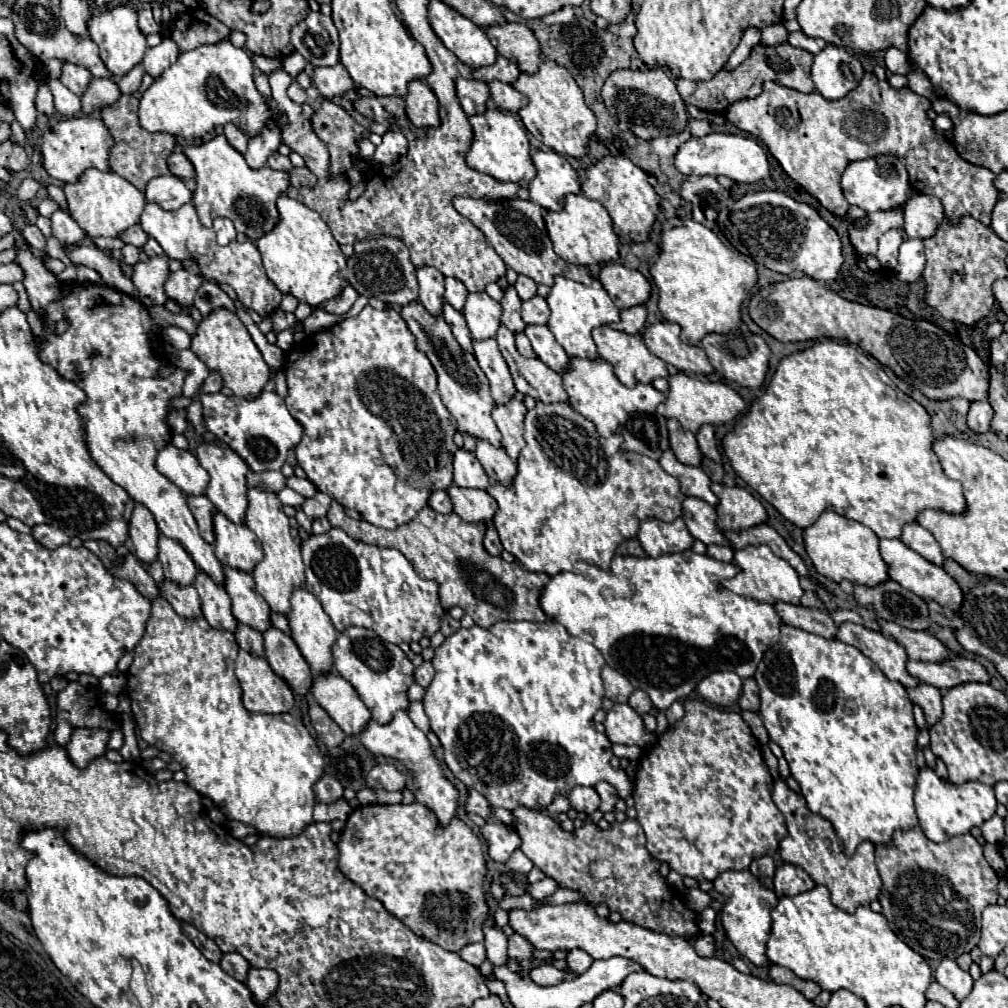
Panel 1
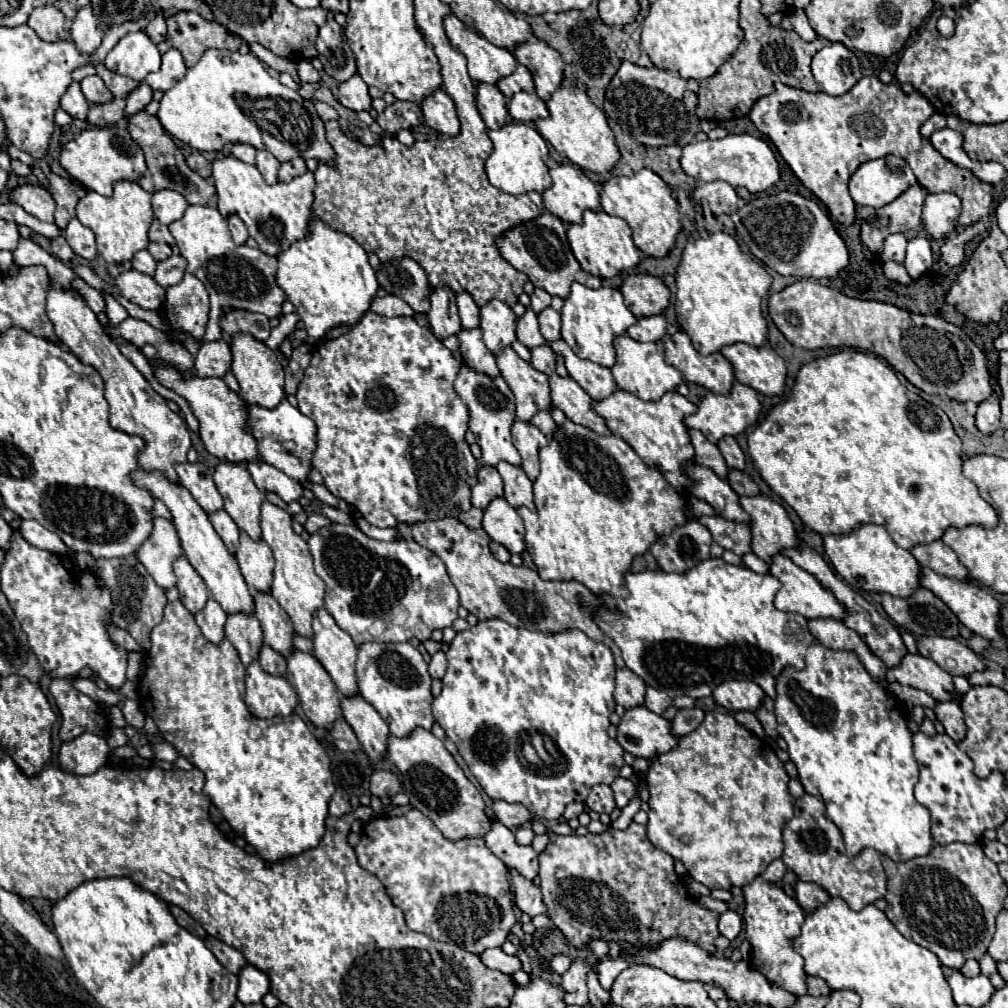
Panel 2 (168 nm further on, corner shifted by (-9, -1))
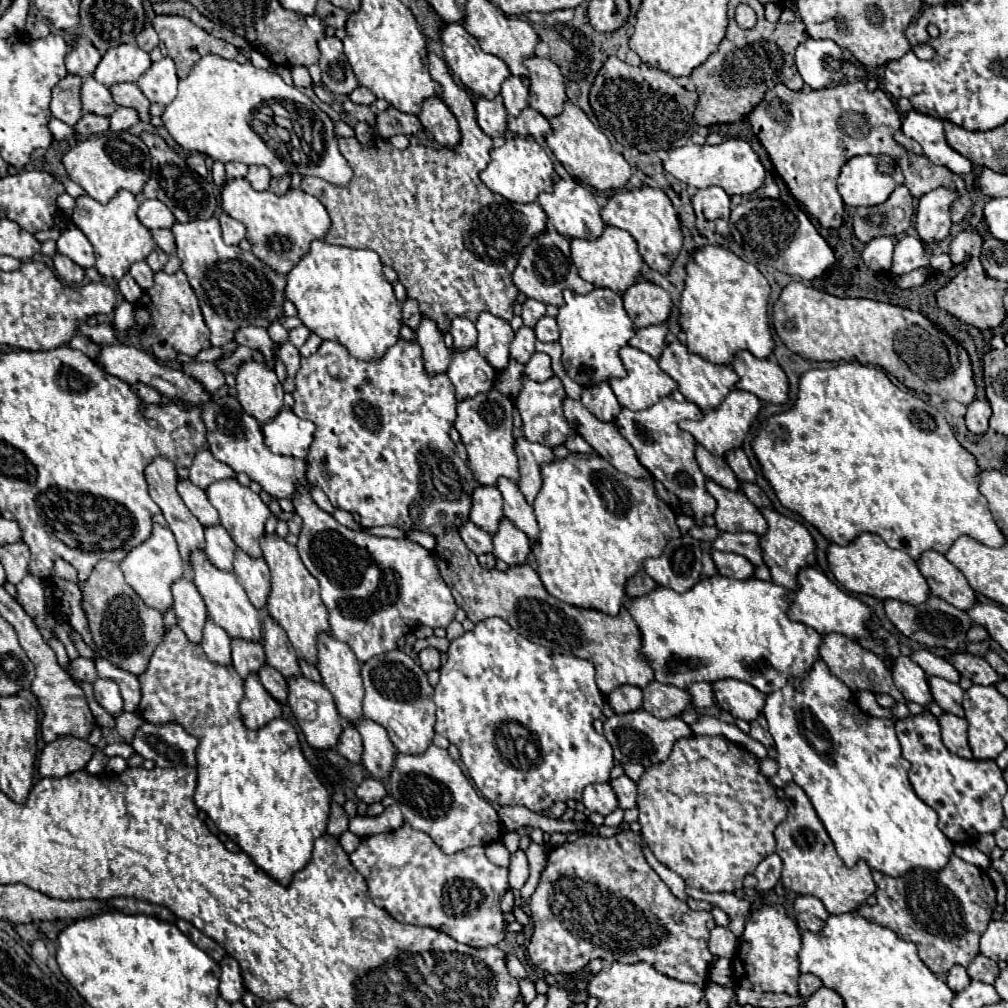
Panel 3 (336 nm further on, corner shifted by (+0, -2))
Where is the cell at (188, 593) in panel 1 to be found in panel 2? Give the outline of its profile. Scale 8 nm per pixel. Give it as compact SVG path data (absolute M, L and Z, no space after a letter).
M209 599L207 605L195 613L195 621L199 629L211 643L219 643L225 637L223 633L225 619L227 619L227 613L221 609L221 605L215 599Z

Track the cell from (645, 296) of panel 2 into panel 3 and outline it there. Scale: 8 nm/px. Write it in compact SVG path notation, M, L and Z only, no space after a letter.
M640 280L624 292L624 308L636 328L664 324L672 310L670 294L654 282Z

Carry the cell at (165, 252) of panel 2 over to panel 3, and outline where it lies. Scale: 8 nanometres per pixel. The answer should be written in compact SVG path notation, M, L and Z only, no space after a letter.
M154 248L154 252L148 256L146 262L152 268L152 272L160 272L164 268L164 264L168 262L168 254L164 254L160 248Z

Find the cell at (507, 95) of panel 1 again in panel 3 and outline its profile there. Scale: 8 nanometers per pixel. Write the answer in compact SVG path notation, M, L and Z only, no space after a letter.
M532 108L520 112L518 118L510 118L508 130L516 136L530 136L530 138L544 138L548 132L552 132L550 122Z

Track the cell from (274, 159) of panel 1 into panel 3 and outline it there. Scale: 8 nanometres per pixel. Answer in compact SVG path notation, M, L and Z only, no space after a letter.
M284 176L284 178L272 178L268 190L274 194L286 194L288 188L290 188L290 176Z

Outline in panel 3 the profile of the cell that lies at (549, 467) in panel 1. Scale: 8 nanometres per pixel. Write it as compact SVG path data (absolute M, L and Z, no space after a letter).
M572 454L564 460L554 460L542 468L542 478L542 490L534 500L540 536L532 552L538 560L538 574L544 586L562 602L578 608L592 608L608 616L618 616L626 596L626 582L642 570L646 558L658 558L668 540L682 536L674 522L674 510L656 498L650 482L628 478L604 458L590 454Z

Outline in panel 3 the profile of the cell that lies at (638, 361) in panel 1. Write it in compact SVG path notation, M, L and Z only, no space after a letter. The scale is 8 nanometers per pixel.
M624 346L620 350L620 358L628 370L628 376L610 380L620 406L628 410L644 410L678 388L678 384L662 372L658 362L646 352Z

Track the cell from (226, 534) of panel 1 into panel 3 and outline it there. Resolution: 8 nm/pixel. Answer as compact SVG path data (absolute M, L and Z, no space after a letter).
M236 550L234 574L246 590L250 602L256 608L264 608L270 594L270 570L264 558L250 558L242 550Z

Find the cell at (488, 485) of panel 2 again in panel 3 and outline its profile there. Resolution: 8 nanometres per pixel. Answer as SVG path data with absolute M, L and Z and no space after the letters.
M478 486L472 494L470 522L474 522L478 528L482 528L492 536L496 534L502 518L504 518L504 512L502 512L500 490L496 486Z

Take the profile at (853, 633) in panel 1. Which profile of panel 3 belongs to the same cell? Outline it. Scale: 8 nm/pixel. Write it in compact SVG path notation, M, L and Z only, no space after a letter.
M932 676L932 678L930 678L930 690L932 690L932 696L934 696L936 704L938 704L944 712L964 718L964 708L962 708L964 690L960 688L960 684L952 684L952 682L944 680L944 678Z

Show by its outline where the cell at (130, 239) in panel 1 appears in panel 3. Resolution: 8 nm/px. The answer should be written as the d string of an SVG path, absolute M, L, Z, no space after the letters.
M152 230L152 236L154 236L154 242L158 244L158 248L162 248L166 254L176 252L176 242L174 242L172 230Z

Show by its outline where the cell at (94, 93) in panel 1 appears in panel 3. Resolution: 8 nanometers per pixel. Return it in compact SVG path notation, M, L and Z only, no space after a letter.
M84 114L74 130L82 136L98 136L110 128L110 120L106 116L96 116L96 114Z

